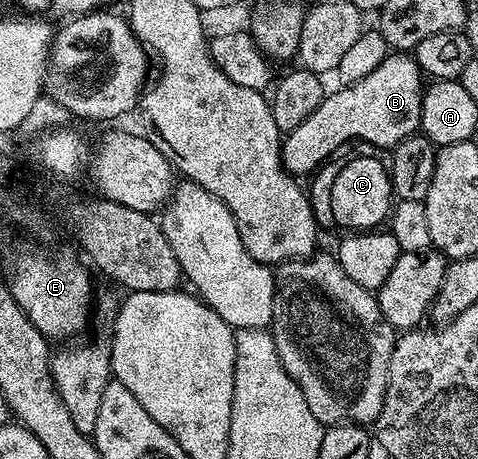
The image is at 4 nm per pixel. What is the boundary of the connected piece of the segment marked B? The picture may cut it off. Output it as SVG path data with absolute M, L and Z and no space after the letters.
M390 52L389 56L383 59L383 63L379 63L379 67L375 67L375 71L371 71L371 75L367 75L367 79L359 79L359 83L354 85L337 87L334 93L332 90L321 100L319 107L315 107L315 111L311 111L311 115L307 115L307 119L303 119L303 123L299 123L299 127L295 127L295 131L284 134L281 142L281 161L290 173L294 175L307 173L306 175L309 175L322 162L333 157L338 147L351 140L365 140L369 147L398 145L403 139L414 136L420 130L422 92L423 74L417 62L404 52Z

